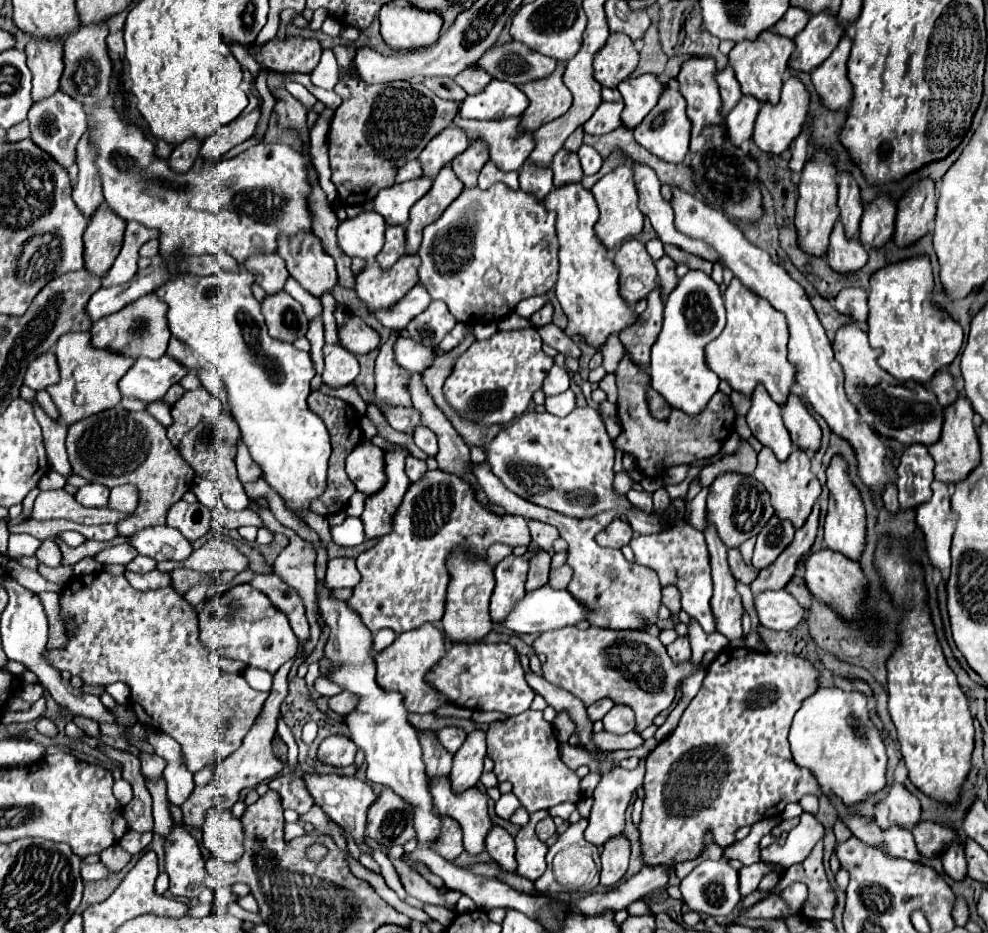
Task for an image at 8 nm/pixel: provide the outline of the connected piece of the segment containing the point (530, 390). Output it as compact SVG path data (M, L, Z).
M536 329L498 331L486 341L474 341L468 351L460 355L444 383L444 397L464 419L484 425L504 425L528 409L532 395L542 387L552 363L542 351L542 339Z

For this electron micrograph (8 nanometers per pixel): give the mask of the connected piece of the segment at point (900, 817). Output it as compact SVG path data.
M894 783L888 797L876 805L876 823L882 831L890 827L904 827L912 831L920 823L918 799L908 793L904 785Z

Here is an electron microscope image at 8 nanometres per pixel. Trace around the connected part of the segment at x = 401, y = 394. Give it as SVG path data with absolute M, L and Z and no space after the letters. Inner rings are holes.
M394 329L390 333L390 339L380 347L378 359L376 359L376 397L380 401L410 407L410 393L408 393L408 381L410 373L404 371L394 357L394 343L400 337L400 331Z

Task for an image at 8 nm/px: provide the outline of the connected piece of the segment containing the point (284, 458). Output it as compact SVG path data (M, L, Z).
M246 269L236 273L228 271L228 285L218 283L216 275L198 277L180 273L164 283L156 295L168 305L168 325L172 335L186 343L194 355L208 359L208 363L220 371L228 387L232 415L244 435L250 457L258 463L270 487L284 499L286 507L298 515L298 511L308 511L310 501L324 491L332 447L324 421L318 415L312 415L306 403L310 395L310 379L316 375L312 359L306 351L298 351L290 343L276 343L276 339L270 339L264 315L260 313L260 303L252 295L252 285L254 277Z

